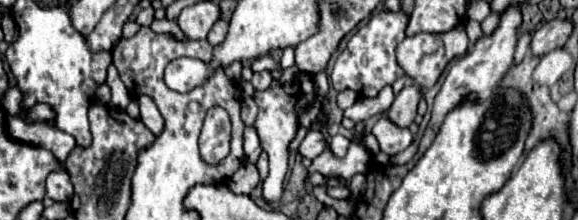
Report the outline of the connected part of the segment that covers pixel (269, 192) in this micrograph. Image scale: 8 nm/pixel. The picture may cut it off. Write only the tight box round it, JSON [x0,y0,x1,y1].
[254,74,316,202]

